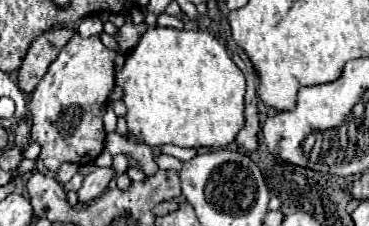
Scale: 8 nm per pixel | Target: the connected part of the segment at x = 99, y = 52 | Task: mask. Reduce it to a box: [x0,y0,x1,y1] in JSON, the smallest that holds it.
[29,19,141,173]

